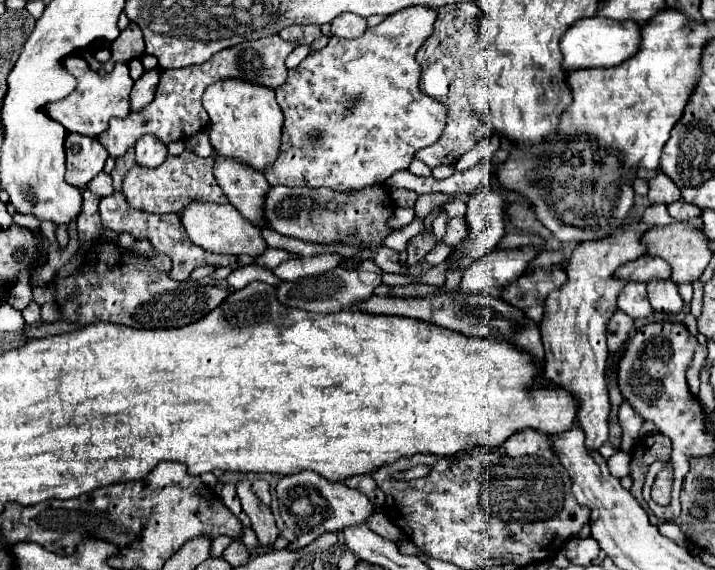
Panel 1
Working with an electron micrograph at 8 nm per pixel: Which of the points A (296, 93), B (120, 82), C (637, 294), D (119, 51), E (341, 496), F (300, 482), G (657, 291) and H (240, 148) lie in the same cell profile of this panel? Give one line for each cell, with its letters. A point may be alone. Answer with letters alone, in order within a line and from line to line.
A
B
C
D
E F
G
H

